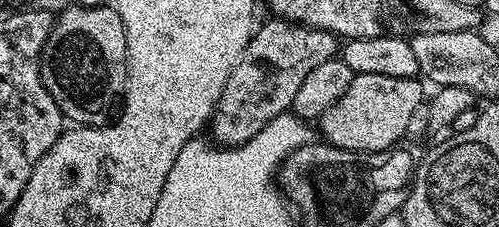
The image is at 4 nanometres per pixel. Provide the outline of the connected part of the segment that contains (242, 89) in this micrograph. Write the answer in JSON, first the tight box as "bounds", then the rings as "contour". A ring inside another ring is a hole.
{"bounds":[209,21,340,146],"contour":[[[270,21],[263,27],[260,25],[252,33],[241,60],[233,68],[233,72],[221,92],[219,102],[215,105],[215,113],[211,115],[209,131],[211,130],[212,134],[210,137],[218,145],[240,146],[253,140],[253,136],[257,136],[257,132],[266,128],[273,119],[291,110],[293,100],[301,89],[301,83],[305,80],[305,76],[309,76],[309,72],[313,72],[313,68],[317,68],[317,64],[325,64],[325,60],[334,58],[340,53],[340,39],[329,32],[301,26],[298,22]]]}

